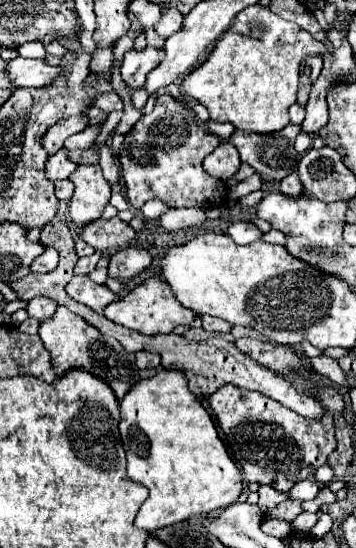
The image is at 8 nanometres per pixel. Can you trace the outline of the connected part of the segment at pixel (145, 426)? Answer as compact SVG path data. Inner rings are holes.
M161 371L155 377L141 379L119 403L121 409L121 441L127 453L127 475L149 489L149 497L141 505L135 525L147 531L155 531L187 517L207 515L215 509L225 509L237 501L241 495L241 471L227 455L223 441L215 429L215 423L207 409L197 401L197 397L187 387L187 377L179 371Z

